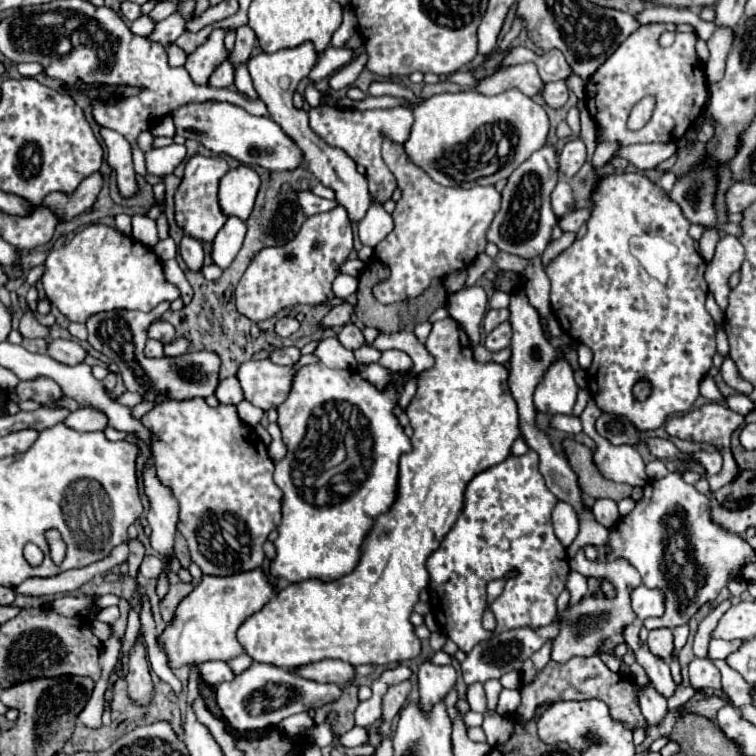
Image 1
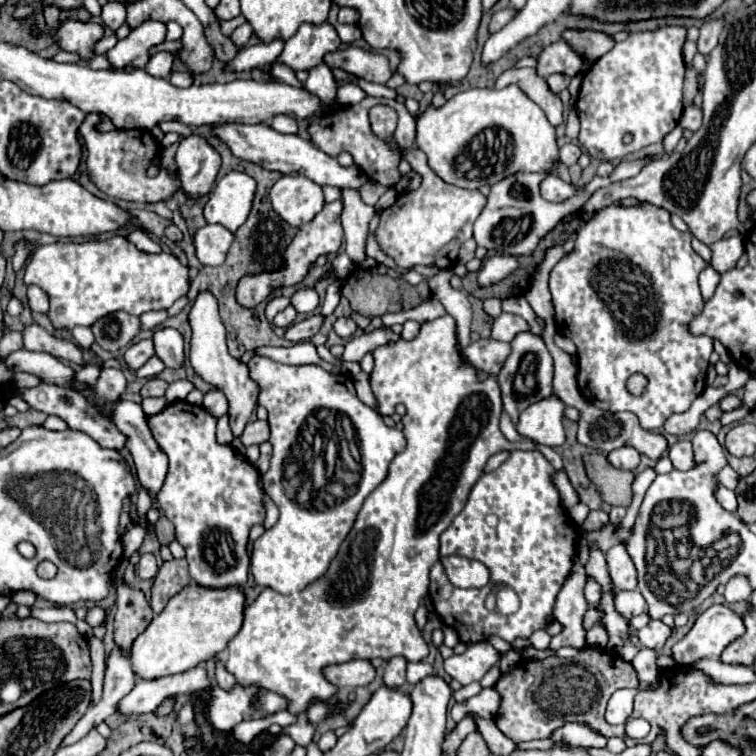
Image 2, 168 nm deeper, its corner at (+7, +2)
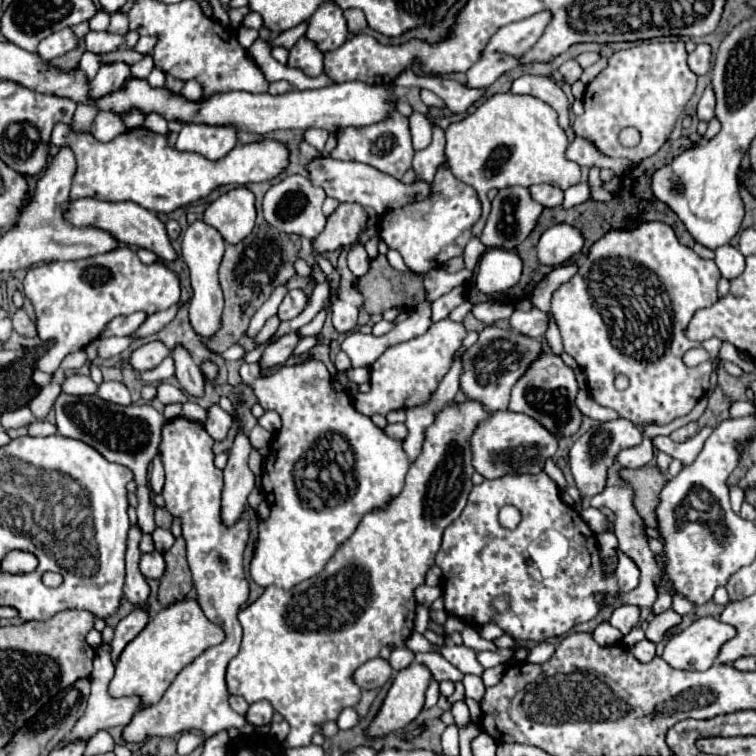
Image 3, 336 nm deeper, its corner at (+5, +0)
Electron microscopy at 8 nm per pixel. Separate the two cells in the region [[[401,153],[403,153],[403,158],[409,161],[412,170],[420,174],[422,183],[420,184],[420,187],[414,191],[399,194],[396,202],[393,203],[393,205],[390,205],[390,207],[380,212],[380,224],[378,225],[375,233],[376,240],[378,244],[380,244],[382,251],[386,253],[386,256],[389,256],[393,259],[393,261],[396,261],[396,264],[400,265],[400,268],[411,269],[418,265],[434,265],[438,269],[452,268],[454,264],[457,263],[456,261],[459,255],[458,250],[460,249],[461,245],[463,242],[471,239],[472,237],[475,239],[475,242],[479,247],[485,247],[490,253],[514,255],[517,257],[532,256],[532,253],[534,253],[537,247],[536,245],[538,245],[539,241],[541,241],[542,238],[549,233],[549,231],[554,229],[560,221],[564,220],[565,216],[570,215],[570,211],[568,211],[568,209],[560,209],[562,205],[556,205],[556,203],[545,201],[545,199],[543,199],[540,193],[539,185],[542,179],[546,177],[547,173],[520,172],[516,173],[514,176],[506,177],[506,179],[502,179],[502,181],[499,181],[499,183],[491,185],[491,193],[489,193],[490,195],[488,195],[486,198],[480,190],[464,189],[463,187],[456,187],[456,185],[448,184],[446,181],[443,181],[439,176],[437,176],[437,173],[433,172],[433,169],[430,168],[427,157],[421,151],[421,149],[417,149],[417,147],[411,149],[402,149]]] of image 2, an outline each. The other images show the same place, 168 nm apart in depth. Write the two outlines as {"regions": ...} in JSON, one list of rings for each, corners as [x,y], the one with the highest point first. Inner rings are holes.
{"regions":[[[[402,149],[403,158],[420,174],[422,183],[414,191],[399,194],[396,202],[380,212],[375,237],[386,256],[400,268],[434,265],[449,269],[456,264],[463,242],[473,237],[473,226],[487,202],[480,190],[464,189],[443,181],[428,165],[421,149]]],[[[520,172],[491,185],[491,193],[473,226],[473,238],[479,247],[485,247],[490,253],[514,256],[532,256],[539,241],[557,224],[570,215],[568,209],[560,209],[543,199],[539,185],[547,173]]]]}

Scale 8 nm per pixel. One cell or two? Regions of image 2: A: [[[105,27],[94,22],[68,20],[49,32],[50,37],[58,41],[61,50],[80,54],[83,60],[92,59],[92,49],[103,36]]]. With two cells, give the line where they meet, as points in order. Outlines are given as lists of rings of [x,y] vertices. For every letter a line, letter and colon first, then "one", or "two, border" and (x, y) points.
A: one

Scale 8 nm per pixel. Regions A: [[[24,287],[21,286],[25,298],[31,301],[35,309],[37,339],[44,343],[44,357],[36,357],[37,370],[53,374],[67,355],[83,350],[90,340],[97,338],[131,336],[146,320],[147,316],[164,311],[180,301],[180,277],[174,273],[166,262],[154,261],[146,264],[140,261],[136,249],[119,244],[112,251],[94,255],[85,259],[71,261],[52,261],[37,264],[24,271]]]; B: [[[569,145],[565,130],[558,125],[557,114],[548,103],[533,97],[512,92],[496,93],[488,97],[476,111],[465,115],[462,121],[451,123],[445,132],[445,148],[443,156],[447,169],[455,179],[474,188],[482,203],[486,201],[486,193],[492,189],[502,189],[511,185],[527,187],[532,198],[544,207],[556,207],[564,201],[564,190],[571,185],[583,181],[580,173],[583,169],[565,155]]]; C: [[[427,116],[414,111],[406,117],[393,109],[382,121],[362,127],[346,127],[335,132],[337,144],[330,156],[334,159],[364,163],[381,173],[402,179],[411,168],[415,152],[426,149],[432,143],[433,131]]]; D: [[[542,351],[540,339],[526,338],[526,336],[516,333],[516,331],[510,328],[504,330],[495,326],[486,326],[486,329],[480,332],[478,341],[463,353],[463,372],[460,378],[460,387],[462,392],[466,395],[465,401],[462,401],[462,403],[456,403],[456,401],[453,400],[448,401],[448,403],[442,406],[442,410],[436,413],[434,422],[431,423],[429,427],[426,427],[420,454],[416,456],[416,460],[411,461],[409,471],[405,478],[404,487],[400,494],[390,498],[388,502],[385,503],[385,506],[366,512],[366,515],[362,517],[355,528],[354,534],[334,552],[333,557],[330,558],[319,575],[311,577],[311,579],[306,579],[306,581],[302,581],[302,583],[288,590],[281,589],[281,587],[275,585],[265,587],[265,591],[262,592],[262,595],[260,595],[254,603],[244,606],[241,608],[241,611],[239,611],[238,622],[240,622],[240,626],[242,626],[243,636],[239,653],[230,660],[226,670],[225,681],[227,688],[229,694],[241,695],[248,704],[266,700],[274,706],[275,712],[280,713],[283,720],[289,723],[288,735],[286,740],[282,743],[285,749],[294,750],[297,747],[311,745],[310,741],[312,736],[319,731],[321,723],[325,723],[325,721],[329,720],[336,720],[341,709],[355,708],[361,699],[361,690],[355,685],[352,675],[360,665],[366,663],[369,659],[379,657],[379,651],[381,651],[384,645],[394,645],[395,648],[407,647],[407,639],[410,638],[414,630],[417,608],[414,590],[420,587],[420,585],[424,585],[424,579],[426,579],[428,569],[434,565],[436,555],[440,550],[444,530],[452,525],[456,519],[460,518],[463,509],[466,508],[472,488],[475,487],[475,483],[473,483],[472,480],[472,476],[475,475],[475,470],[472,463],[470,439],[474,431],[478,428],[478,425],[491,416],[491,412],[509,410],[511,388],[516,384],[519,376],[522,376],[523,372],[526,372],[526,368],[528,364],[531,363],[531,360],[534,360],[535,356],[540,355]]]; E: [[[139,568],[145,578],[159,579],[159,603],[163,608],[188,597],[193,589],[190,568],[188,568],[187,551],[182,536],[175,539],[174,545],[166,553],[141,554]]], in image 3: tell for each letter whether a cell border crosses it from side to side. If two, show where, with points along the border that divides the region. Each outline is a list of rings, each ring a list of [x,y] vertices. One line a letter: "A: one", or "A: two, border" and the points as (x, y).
A: two, border (147, 315), (143, 311), (119, 314), (101, 331), (98, 335), (99, 337)
B: two, border (528, 187), (534, 183), (545, 182), (554, 184), (563, 190)
C: two, border (409, 117), (408, 128), (414, 152)
D: two, border (466, 398), (477, 400), (490, 412)
E: two, border (163, 554), (164, 569), (159, 580)

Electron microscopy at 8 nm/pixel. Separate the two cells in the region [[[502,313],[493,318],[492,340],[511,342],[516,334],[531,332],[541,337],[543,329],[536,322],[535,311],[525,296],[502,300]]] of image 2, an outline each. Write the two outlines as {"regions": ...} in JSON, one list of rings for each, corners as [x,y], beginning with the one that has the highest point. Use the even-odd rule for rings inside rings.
{"regions":[[[[525,296],[510,297],[502,300],[502,311],[512,313],[525,319],[530,324],[531,333],[541,337],[543,329],[536,322],[535,311],[526,301]]],[[[502,312],[493,318],[492,340],[511,342],[516,334],[531,332],[530,324],[524,318],[512,313]]]]}

